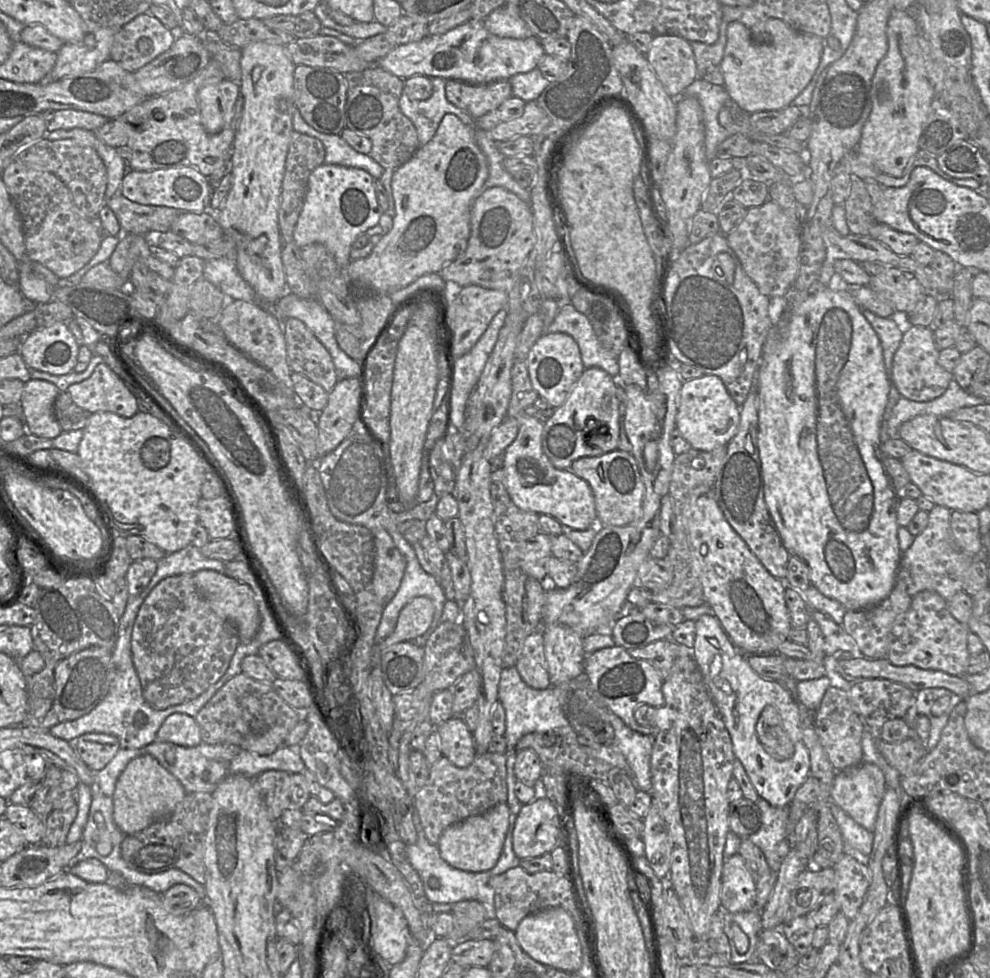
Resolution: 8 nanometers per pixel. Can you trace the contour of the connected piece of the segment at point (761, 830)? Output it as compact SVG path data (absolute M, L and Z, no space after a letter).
M760 797L759 805L762 809L762 824L746 836L746 839L761 849L771 868L777 872L782 860L790 851L787 841L788 835L792 832L789 807L770 806L766 800Z

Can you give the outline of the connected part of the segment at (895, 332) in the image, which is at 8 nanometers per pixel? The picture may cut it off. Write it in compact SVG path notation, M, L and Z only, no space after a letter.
M862 309L862 314L879 337L886 373L891 381L893 357L899 348L904 332L892 318L879 317L867 309Z

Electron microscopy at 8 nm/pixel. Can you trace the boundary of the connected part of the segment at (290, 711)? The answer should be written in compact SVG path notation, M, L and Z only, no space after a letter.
M240 673L228 680L204 705L195 716L200 727L202 742L207 744L232 744L245 751L260 755L269 755L284 745L284 740L291 730L300 722L305 721L309 709L295 709L285 702L274 690L271 683L256 681Z

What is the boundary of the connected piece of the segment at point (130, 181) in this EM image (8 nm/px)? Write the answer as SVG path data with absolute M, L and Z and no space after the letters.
M181 166L152 171L132 171L122 181L120 194L127 199L152 206L166 206L186 212L202 213L208 207L211 185L208 177L190 166Z

